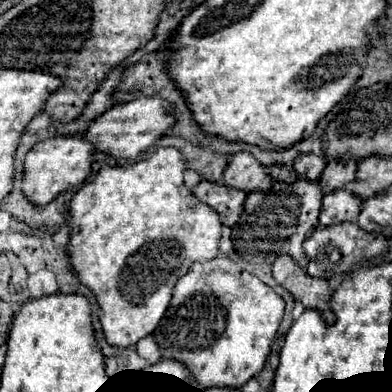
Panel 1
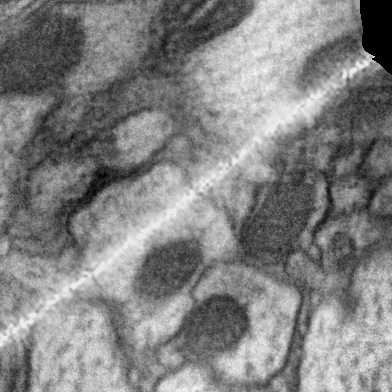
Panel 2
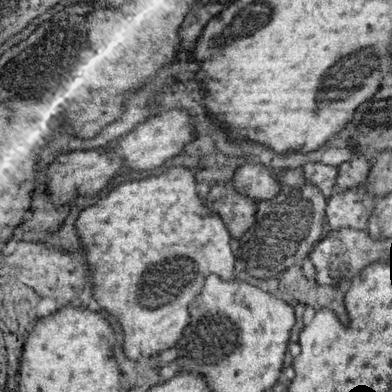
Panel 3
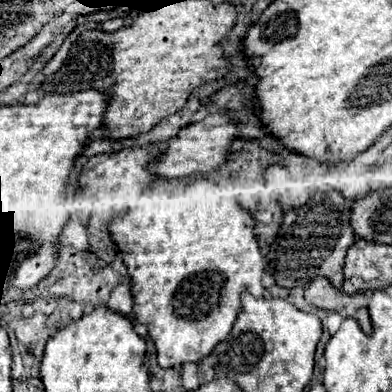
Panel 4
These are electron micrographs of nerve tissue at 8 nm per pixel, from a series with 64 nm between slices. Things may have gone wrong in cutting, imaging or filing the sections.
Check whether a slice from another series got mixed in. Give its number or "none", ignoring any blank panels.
none

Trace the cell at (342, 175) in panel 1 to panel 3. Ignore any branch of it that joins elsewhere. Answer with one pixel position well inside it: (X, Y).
(354, 171)

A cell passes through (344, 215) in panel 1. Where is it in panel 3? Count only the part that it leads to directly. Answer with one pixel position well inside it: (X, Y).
(351, 210)

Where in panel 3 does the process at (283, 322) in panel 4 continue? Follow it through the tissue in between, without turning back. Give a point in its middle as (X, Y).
(237, 337)

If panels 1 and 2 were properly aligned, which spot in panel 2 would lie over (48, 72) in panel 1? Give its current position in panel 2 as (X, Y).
(35, 97)

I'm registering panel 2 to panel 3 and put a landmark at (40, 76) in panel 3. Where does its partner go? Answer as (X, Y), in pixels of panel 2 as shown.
(35, 64)

